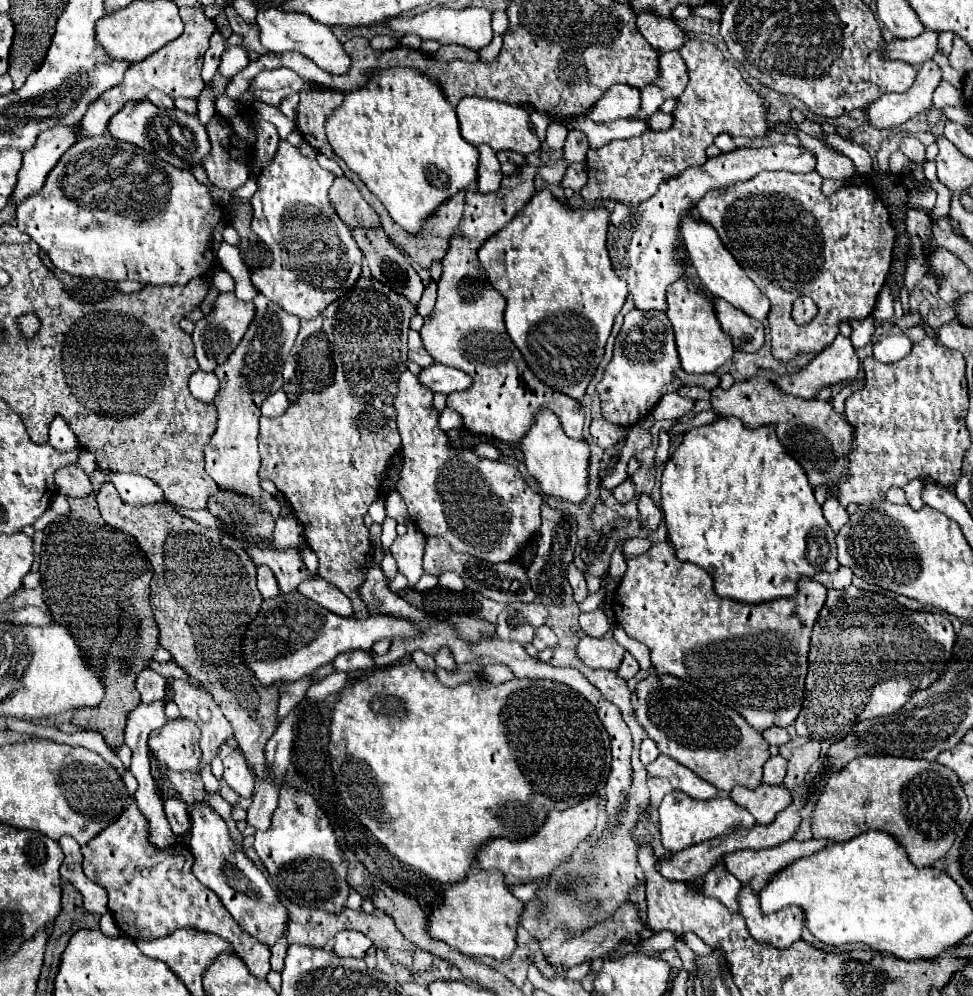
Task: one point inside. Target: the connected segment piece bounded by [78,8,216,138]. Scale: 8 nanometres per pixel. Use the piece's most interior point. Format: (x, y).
(175, 70)

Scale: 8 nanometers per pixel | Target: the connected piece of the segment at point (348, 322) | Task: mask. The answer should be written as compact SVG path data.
M358 278L358 282L344 294L344 296L340 296L340 300L334 300L324 312L322 312L322 318L324 318L324 324L322 324L322 330L324 330L324 334L326 334L326 340L328 340L328 344L330 344L330 368L326 368L326 366L322 366L322 358L312 358L312 372L314 372L314 376L316 378L312 378L312 380L318 380L318 388L314 388L314 390L302 390L302 394L300 394L300 398L298 398L298 402L296 404L292 404L288 410L286 410L286 414L282 414L282 416L278 416L278 418L260 418L260 436L258 436L258 446L260 446L260 456L262 456L262 466L260 466L260 476L262 478L268 478L268 480L272 480L274 484L276 484L276 488L288 498L288 502L292 504L292 508L294 508L294 514L296 514L296 518L298 518L298 522L304 526L304 538L306 538L306 542L308 542L308 546L312 548L312 552L318 556L318 576L320 578L324 578L324 580L328 580L330 584L334 584L336 588L340 588L350 600L352 600L352 608L354 608L354 618L368 618L370 616L370 610L368 610L368 604L364 604L364 600L360 598L360 594L358 594L358 590L360 590L360 584L364 584L364 580L366 580L366 574L368 574L368 566L366 566L366 556L368 556L368 552L370 552L370 540L368 540L368 528L364 526L364 522L362 522L362 516L368 512L368 506L378 498L378 490L380 490L380 482L382 482L382 472L386 470L386 466L388 466L388 460L400 450L400 434L398 434L398 428L396 428L396 410L392 408L392 396L396 394L396 380L400 380L400 372L404 372L404 368L408 368L408 346L406 346L406 340L408 340L408 330L410 330L410 318L414 316L414 308L412 308L412 304L408 304L408 300L406 298L402 298L402 296L398 296L394 290L390 290L388 286L384 286L384 284L380 284L378 280L374 280L374 278Z

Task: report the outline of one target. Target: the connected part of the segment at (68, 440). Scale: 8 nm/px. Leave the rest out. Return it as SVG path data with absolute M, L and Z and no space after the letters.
M56 416L56 420L50 424L50 440L48 440L58 452L68 452L68 450L78 450L78 440L74 432L68 428L68 424Z

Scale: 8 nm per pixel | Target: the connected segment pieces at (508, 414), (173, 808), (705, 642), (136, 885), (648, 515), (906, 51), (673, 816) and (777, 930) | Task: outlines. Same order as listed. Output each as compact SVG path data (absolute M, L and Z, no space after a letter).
M530 166L520 168L516 174L504 176L500 190L492 194L466 192L466 208L456 232L450 238L450 248L442 260L442 278L438 282L438 300L434 312L426 318L422 328L422 342L428 354L444 364L458 368L474 378L470 390L448 396L448 406L460 412L464 426L474 434L486 434L508 444L518 444L532 424L538 408L546 406L562 422L570 438L582 440L584 410L578 400L548 388L524 364L520 350L512 344L504 328L506 300L494 288L478 260L478 248L492 234L502 230L534 196L536 170Z
M168 798L168 800L164 800L164 812L166 812L166 818L168 818L176 836L184 836L190 830L186 802L182 802L178 798Z
M668 540L654 544L640 556L630 556L626 562L628 570L618 586L618 592L614 594L612 610L624 632L648 646L652 666L658 676L672 674L680 680L688 680L720 704L734 708L760 732L772 726L788 728L796 720L804 700L810 630L826 600L826 588L820 582L802 576L798 580L796 596L762 604L746 604L718 596L714 592L712 574L694 564L676 560Z
M136 804L126 806L114 824L82 846L82 854L84 874L108 892L108 910L122 934L136 940L164 938L178 928L216 934L234 946L234 952L246 962L254 976L266 978L270 970L270 948L260 944L254 936L248 936L248 932L232 920L224 904L220 904L220 898L196 880L190 848L176 844L160 850L148 844L148 820L140 816Z
M640 494L640 498L638 498L638 510L640 510L640 520L650 530L654 530L660 524L662 512L660 512L660 506L652 500L650 494Z
M924 30L920 36L910 40L896 40L896 42L890 40L886 46L886 56L892 60L904 60L912 66L924 64L938 50L936 40L938 40L938 32L932 30Z
M674 790L664 796L662 804L658 806L658 814L660 814L662 844L670 852L680 852L692 844L700 844L704 840L712 840L712 838L724 836L728 832L736 832L736 828L752 828L756 824L754 816L750 816L730 796L716 796L710 800L694 800L680 790Z
M752 888L740 890L738 904L754 940L774 944L776 948L788 948L792 942L800 940L804 928L804 912L800 912L800 908L764 916L764 912L760 912L760 896L758 892L752 892Z

